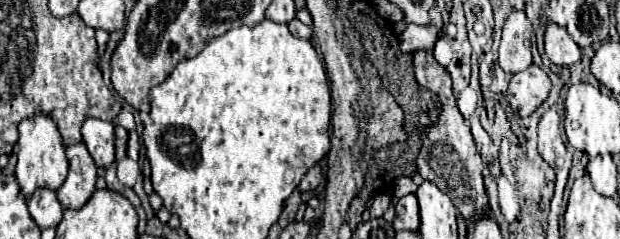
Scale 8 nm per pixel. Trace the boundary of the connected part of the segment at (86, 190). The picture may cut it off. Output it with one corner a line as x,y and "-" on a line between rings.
83,143
67,147
69,157
69,175
65,183
57,189
57,199
63,207
79,209
95,191
97,165
91,159
87,147

